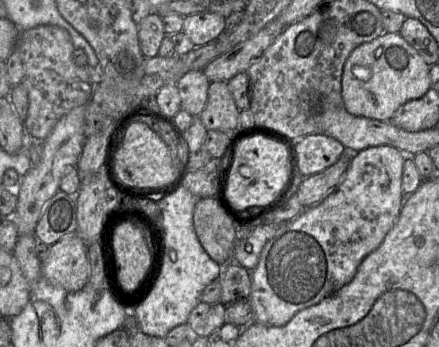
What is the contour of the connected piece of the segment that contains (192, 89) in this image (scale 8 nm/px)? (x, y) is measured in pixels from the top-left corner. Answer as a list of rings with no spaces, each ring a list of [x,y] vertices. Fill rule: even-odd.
[[[202,70],[190,71],[181,77],[176,84],[181,97],[181,109],[198,117],[207,104],[210,83]]]

